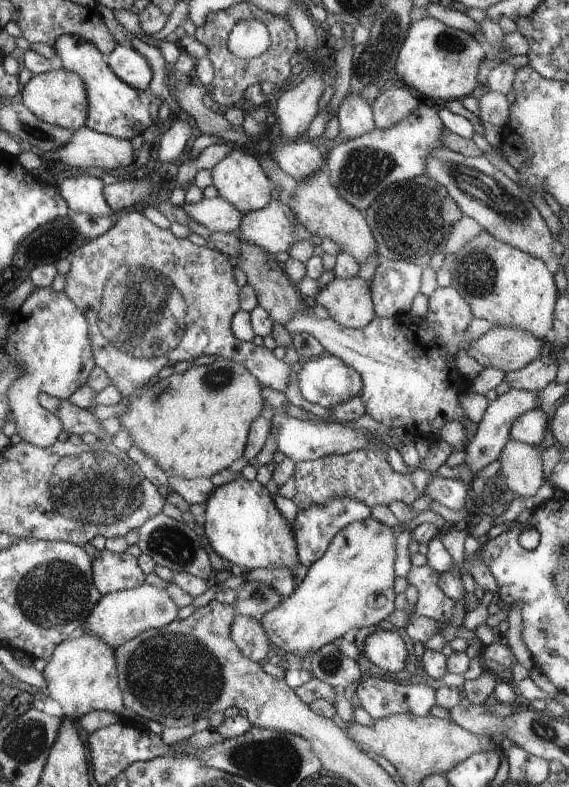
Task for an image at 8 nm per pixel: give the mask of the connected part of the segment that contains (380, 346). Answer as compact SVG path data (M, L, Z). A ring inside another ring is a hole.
M454 285L438 287L429 299L427 315L414 317L410 313L398 317L376 318L376 322L369 322L363 329L349 329L337 323L333 318L321 319L314 312L308 310L297 313L292 321L284 325L290 332L308 333L320 341L322 348L328 354L335 355L352 368L356 369L363 378L364 386L360 398L365 406L365 414L374 418L376 422L384 424L389 429L402 427L414 437L426 438L432 442L438 436L440 428L450 420L462 420L464 410L458 404L458 390L470 388L470 381L458 372L458 378L450 378L450 352L452 352L452 374L456 372L456 358L461 348L466 349L474 342L466 343L464 332L472 319L474 312L468 306L466 298Z

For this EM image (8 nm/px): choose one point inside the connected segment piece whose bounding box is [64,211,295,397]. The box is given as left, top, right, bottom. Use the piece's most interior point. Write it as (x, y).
(153, 299)

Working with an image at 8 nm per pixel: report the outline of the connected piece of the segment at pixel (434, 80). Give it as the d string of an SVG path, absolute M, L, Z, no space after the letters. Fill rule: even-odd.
M424 17L411 22L393 71L405 86L420 92L424 101L440 106L478 93L479 68L486 52L487 46L480 44L470 33L448 27L434 17Z

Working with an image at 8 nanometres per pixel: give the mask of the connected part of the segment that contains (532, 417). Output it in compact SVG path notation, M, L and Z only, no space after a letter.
M539 408L532 409L514 421L511 436L529 445L538 446L548 432L548 422L551 420L546 416L546 412Z

